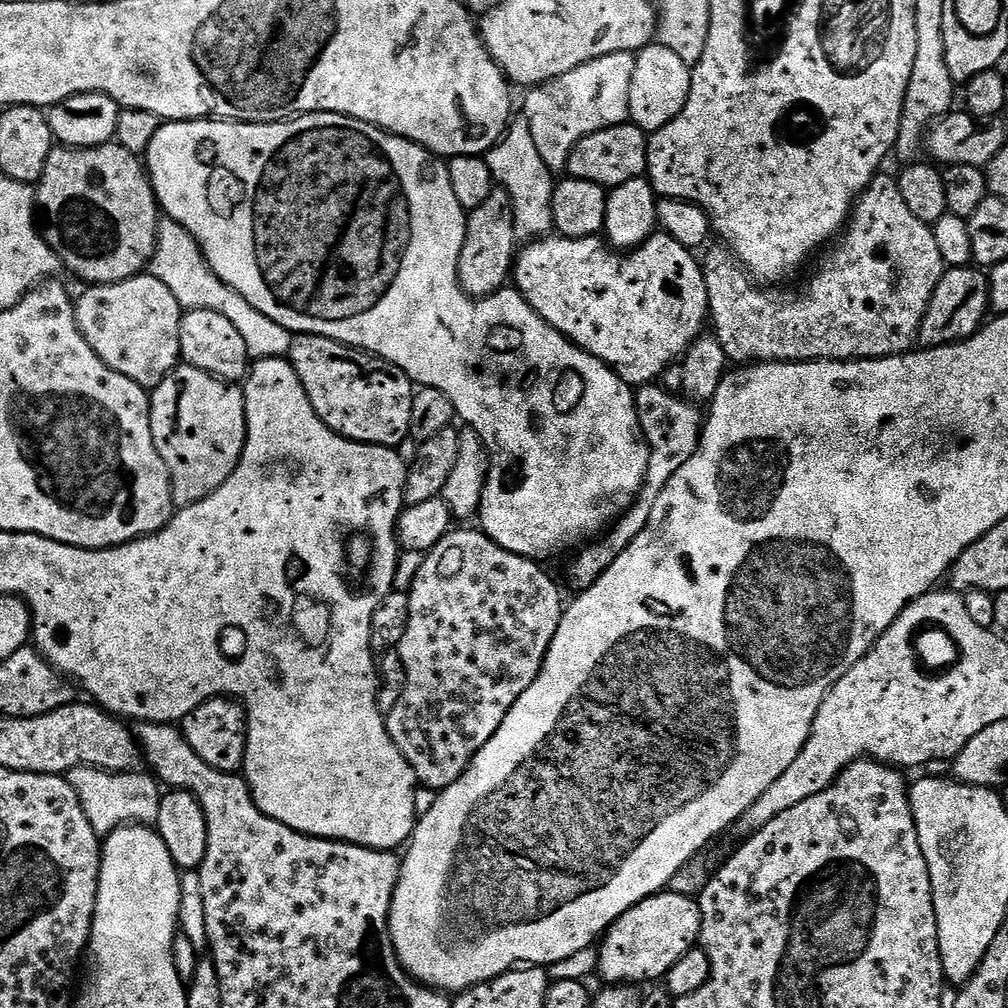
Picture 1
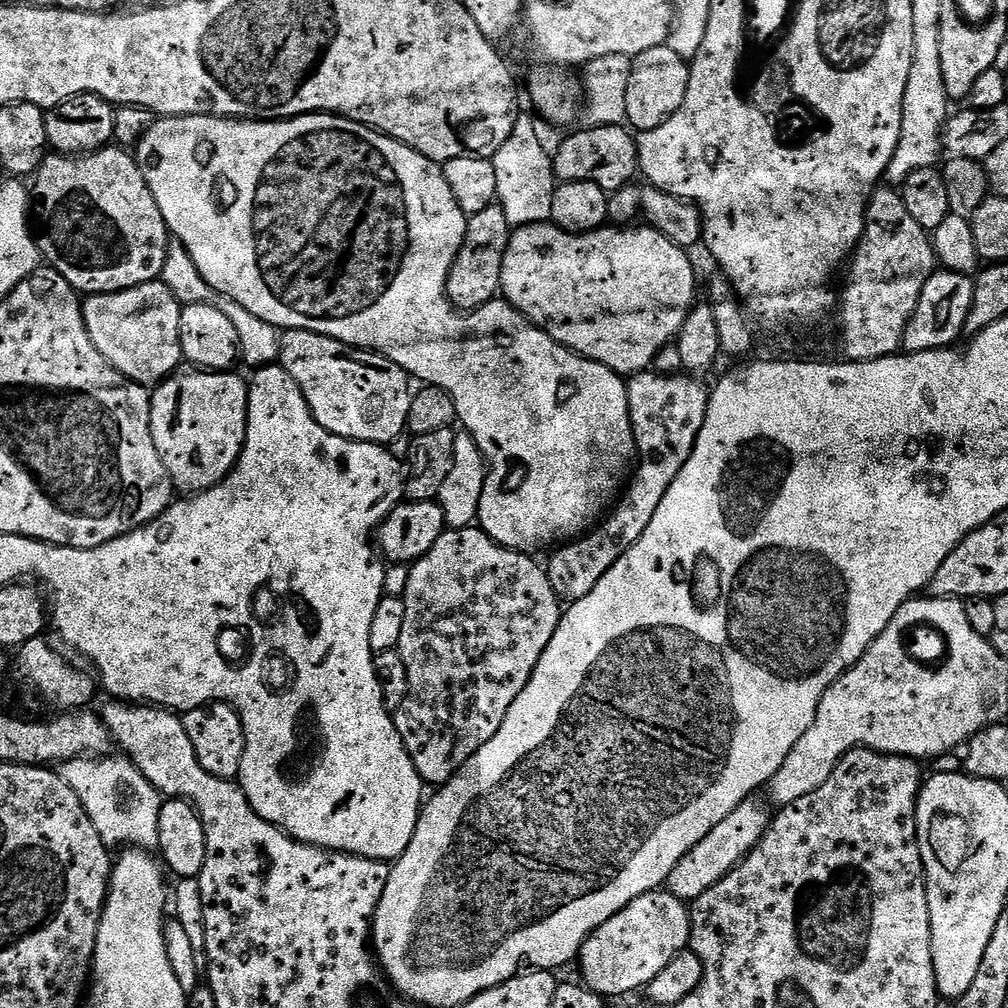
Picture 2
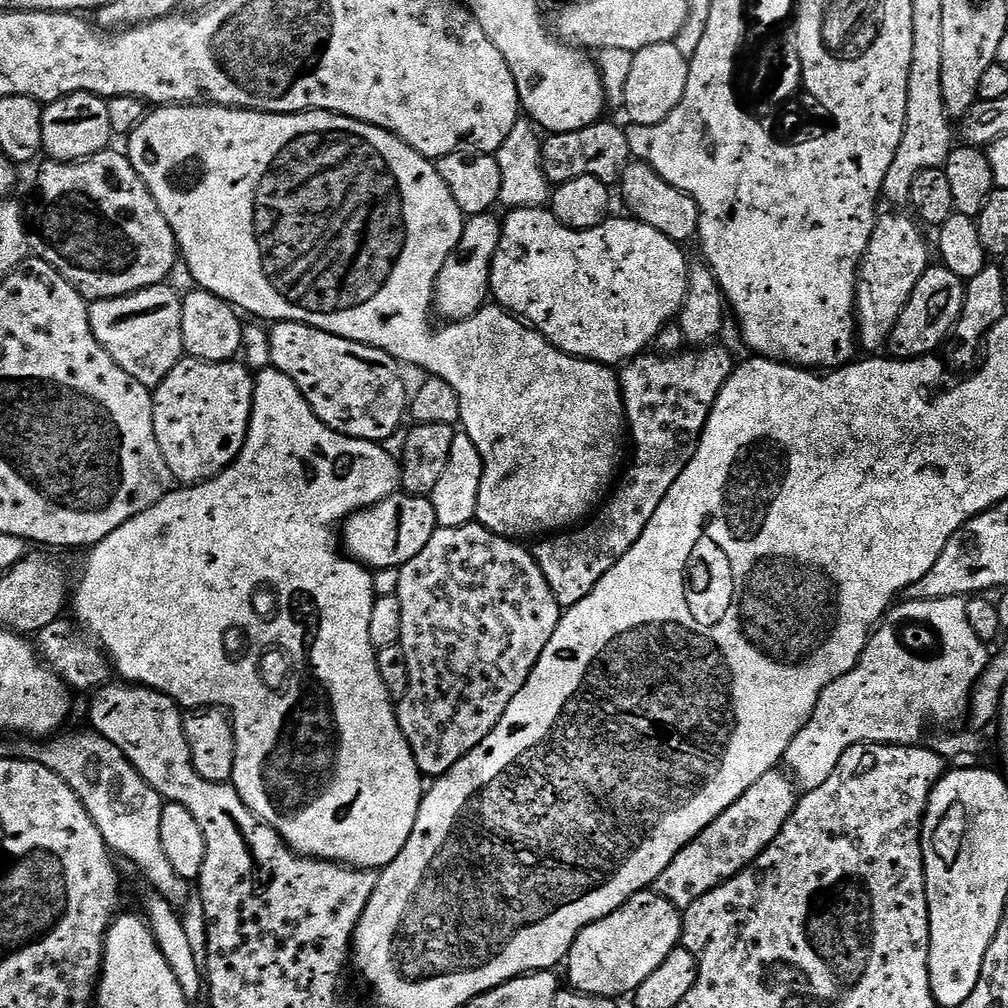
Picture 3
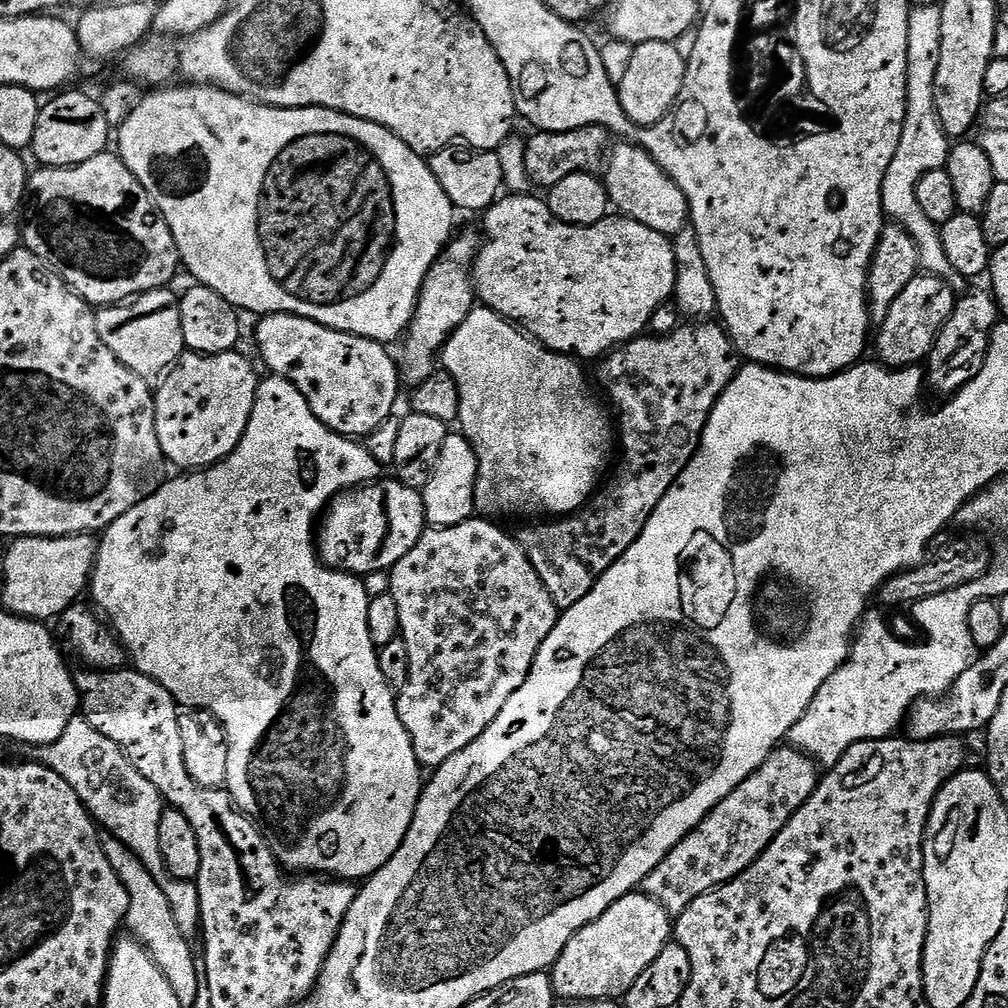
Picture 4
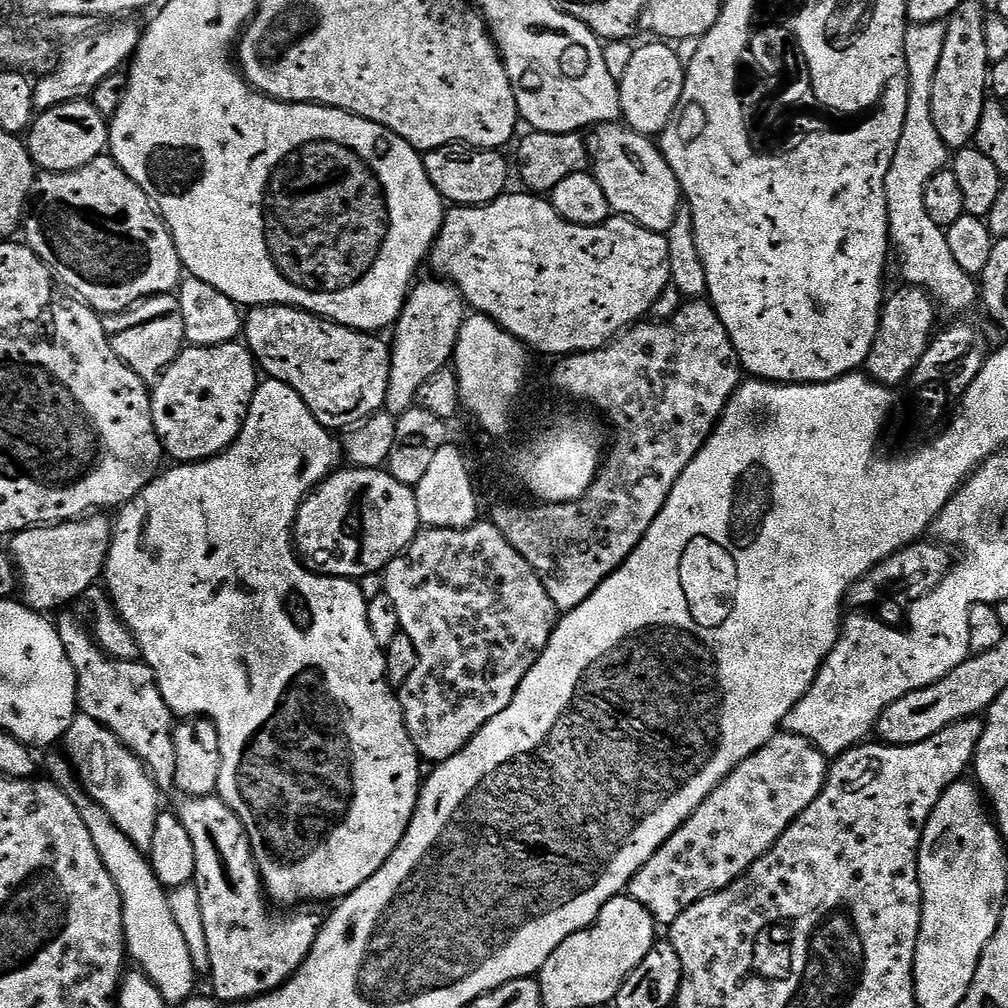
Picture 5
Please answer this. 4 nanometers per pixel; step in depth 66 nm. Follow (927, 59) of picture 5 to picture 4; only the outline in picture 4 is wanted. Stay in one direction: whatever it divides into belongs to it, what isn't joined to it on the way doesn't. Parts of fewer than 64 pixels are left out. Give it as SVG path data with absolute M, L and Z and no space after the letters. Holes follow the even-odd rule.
M934 3L924 4L921 8L913 7L908 14L908 65L906 66L906 122L902 126L902 142L898 142L898 151L886 169L886 178L882 178L882 206L885 217L891 218L906 230L914 242L920 259L920 268L927 275L940 276L951 288L960 290L965 287L966 277L958 274L954 266L946 259L946 250L942 247L940 229L926 218L922 206L918 206L918 182L922 174L930 174L930 170L945 167L948 162L950 137L944 133L938 122L938 114L934 106L934 74L938 74L938 58L942 50L942 14Z

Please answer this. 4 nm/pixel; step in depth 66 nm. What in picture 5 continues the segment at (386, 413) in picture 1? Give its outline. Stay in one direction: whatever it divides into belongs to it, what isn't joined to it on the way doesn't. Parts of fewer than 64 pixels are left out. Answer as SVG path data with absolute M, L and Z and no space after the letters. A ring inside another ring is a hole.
M281 304L249 307L242 320L242 340L256 361L259 371L265 377L294 389L302 402L306 402L310 414L314 414L316 421L329 430L351 429L384 408L390 382L392 353L389 345L385 341L383 344L380 338L376 334L356 332L352 328L335 324L333 320L323 320L312 312L303 312L301 308Z

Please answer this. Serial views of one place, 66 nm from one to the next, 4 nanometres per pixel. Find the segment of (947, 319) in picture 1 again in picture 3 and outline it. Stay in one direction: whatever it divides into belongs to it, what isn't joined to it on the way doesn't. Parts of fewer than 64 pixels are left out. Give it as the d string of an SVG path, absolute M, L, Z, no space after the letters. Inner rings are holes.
M928 267L922 278L918 278L918 286L914 286L914 294L910 294L902 314L898 314L898 322L886 345L887 355L898 360L933 355L948 339L962 314L964 285L965 281L960 280L958 274L954 274L949 268Z

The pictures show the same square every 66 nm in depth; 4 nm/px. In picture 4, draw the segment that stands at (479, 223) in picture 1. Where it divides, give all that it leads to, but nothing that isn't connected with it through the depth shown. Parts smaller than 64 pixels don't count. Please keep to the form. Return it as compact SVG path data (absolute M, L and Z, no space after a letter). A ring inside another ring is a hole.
M472 232L453 235L422 282L420 301L416 304L416 313L408 323L406 339L403 341L402 376L412 386L420 385L437 371L438 354L443 353L444 343L452 337L454 330L458 330L458 326L462 326L462 322L466 322L477 303L471 275L482 240L477 233L476 236Z

